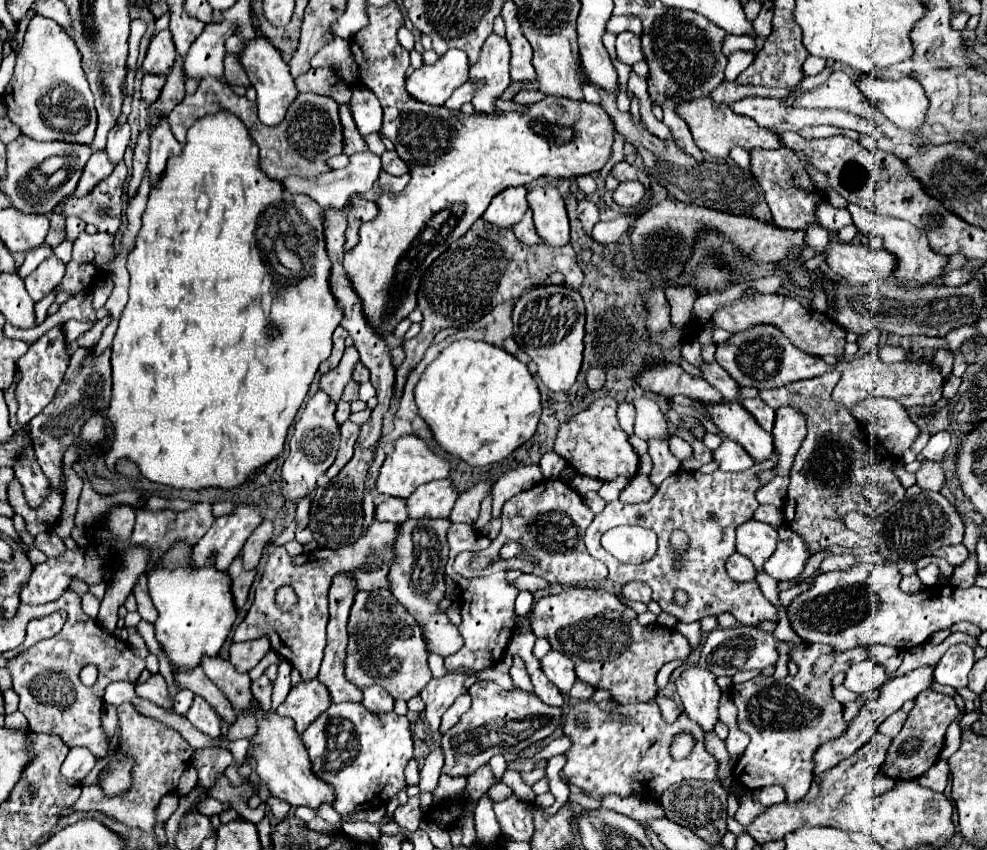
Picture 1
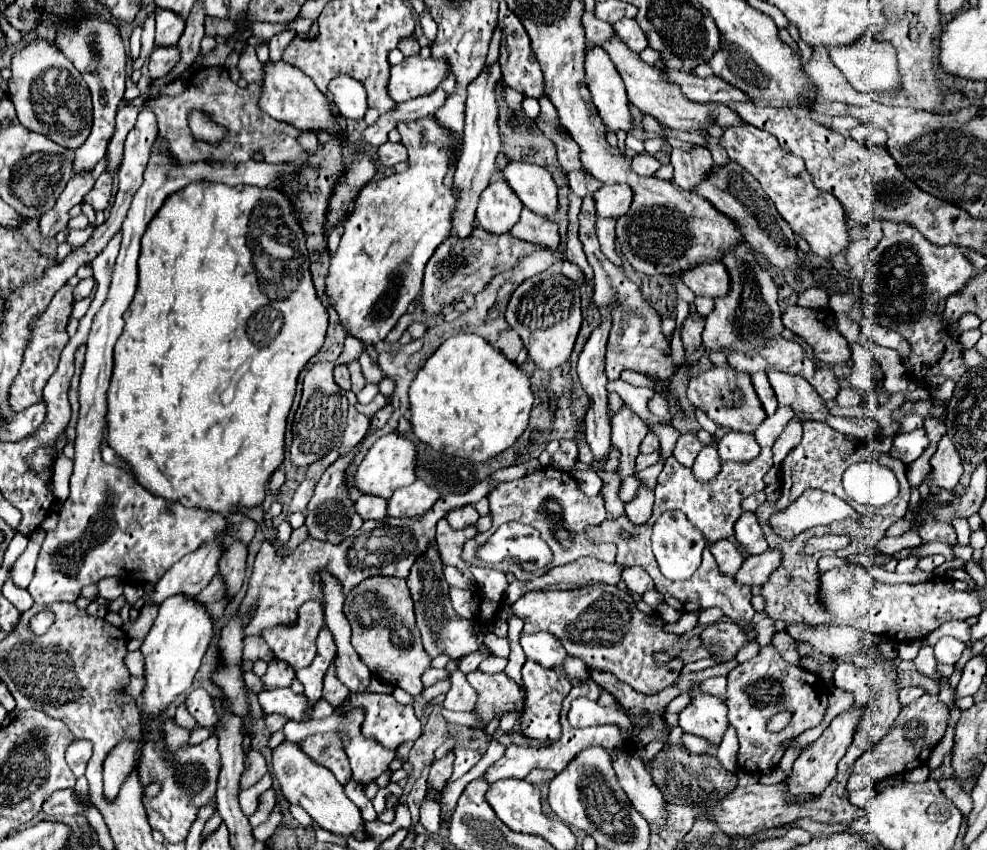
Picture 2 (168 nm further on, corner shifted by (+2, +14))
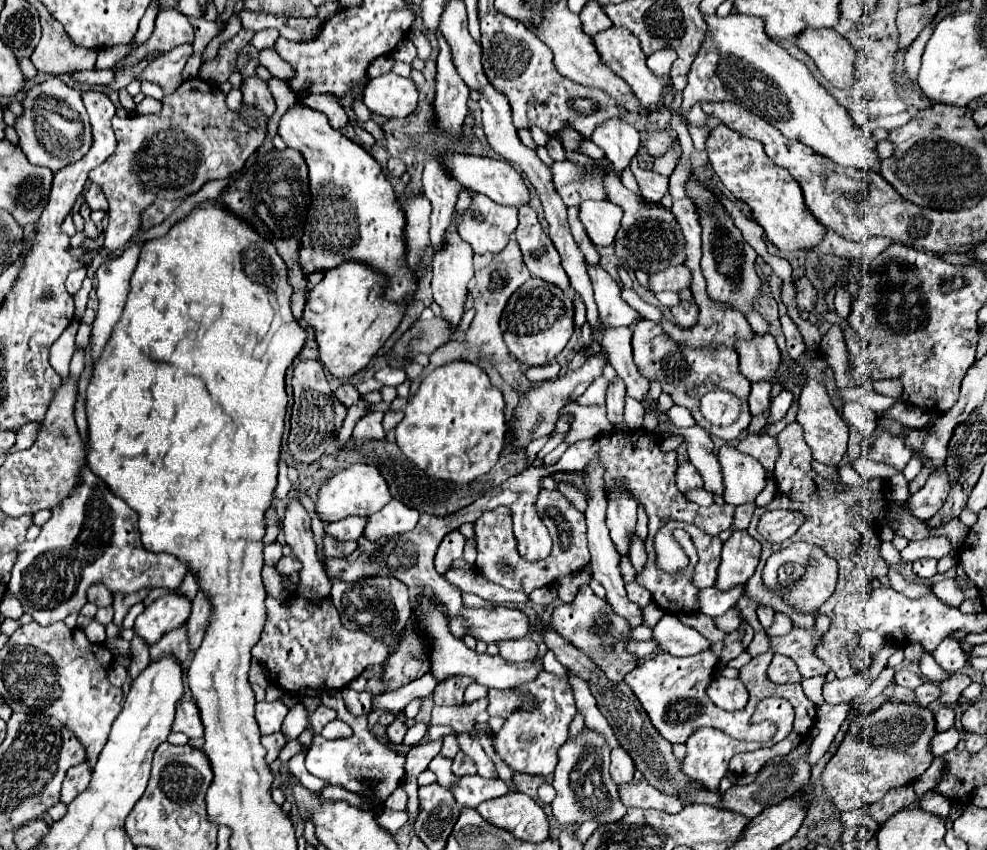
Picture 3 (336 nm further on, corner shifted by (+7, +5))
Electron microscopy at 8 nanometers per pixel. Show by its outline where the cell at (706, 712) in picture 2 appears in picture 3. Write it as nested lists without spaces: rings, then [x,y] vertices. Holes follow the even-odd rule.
[[[699,727],[687,739],[683,771],[691,781],[715,789],[719,787],[721,777],[729,771],[729,759],[739,751],[749,751],[749,745],[731,739],[727,733],[713,727]]]

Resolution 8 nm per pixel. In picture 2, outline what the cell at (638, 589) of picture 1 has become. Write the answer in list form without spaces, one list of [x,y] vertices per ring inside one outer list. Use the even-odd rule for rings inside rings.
[[[632,566],[632,568],[624,568],[622,572],[622,580],[626,582],[626,586],[636,592],[636,594],[644,594],[646,590],[652,590],[654,588],[654,582],[652,578],[638,566]]]

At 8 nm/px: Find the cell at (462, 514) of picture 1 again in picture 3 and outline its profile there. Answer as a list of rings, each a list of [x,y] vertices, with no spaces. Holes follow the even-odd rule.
[[[455,529],[447,533],[435,555],[435,569],[443,575],[451,567],[451,563],[463,555],[463,547],[465,547],[465,537],[461,535],[461,531]]]

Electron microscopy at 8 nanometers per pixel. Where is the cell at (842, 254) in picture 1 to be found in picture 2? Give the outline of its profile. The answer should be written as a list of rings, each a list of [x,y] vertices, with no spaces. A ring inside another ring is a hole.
[[[750,124],[732,126],[724,130],[720,138],[720,146],[728,152],[730,160],[740,164],[760,182],[762,190],[774,202],[778,214],[790,224],[792,232],[798,238],[804,238],[808,242],[814,254],[822,258],[830,258],[848,248],[850,238],[846,234],[846,220],[838,200],[826,192],[820,192],[812,184],[812,178],[804,168],[804,160],[782,150],[778,140],[772,134]]]

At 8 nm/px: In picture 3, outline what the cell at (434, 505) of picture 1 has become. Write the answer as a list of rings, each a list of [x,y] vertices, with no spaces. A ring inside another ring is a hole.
[[[393,499],[375,515],[369,517],[363,535],[375,541],[379,537],[391,537],[391,535],[413,531],[417,523],[419,523],[419,511],[407,507],[399,499]]]

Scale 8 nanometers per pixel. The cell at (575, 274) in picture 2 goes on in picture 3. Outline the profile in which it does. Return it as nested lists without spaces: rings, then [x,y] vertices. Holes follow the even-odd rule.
[[[573,293],[573,305],[575,305],[575,325],[581,327],[585,323],[585,303],[577,293]]]

